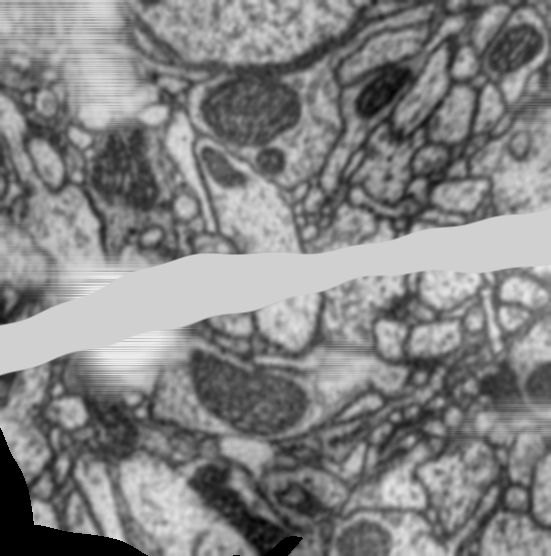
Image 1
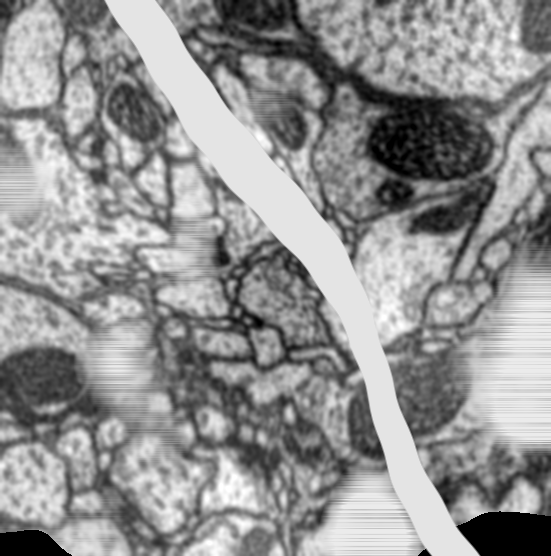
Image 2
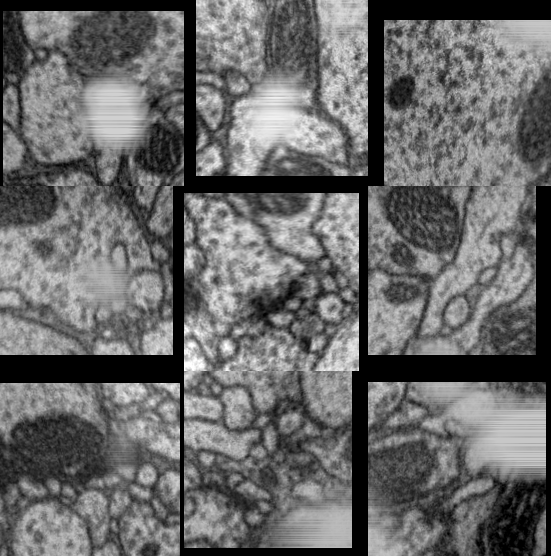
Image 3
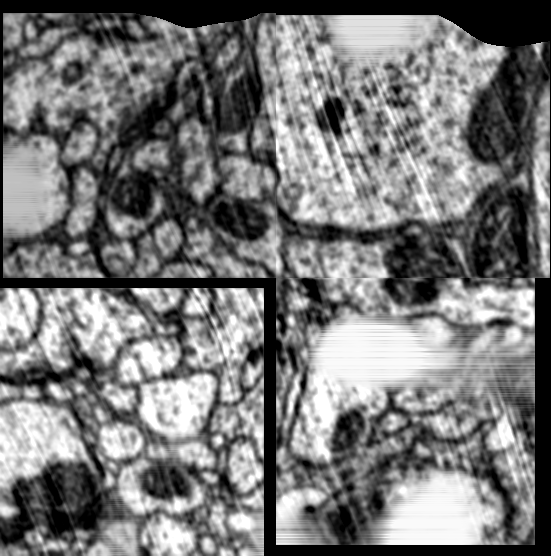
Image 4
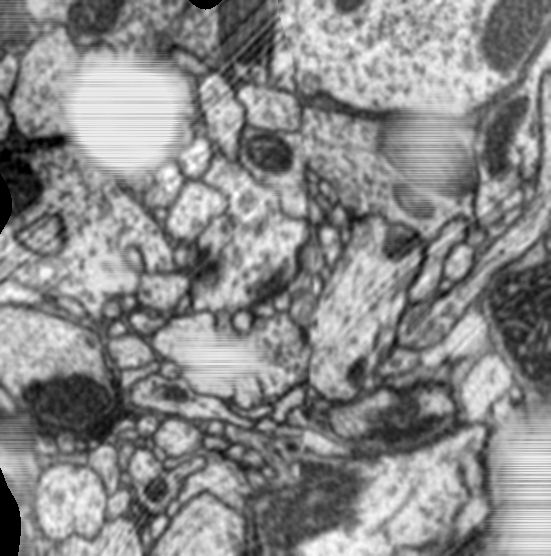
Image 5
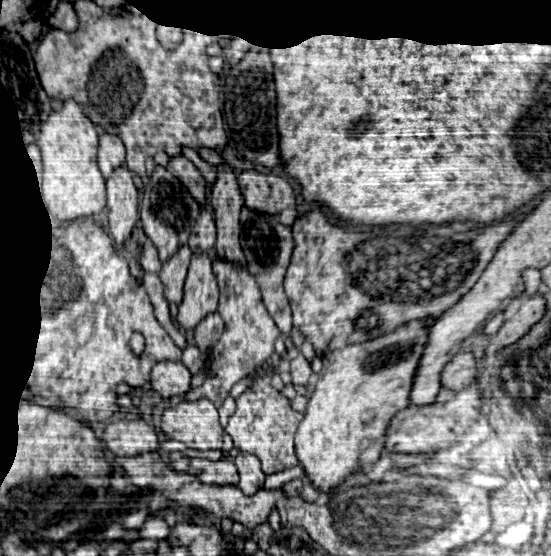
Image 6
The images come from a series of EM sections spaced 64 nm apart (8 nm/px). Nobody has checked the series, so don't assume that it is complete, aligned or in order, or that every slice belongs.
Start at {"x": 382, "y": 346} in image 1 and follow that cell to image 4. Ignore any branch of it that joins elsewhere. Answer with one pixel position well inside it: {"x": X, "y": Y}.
{"x": 245, "y": 474}

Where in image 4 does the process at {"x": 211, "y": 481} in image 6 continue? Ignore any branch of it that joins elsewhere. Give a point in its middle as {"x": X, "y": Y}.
{"x": 196, "y": 456}

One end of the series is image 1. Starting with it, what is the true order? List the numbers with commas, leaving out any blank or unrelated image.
1, 2, 6, 3, 5, 4

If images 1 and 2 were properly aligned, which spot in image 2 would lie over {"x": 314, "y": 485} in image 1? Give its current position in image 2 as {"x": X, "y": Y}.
{"x": 324, "y": 518}

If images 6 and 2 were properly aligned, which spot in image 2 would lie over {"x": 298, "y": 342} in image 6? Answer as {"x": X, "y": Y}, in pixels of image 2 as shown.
{"x": 327, "y": 210}

